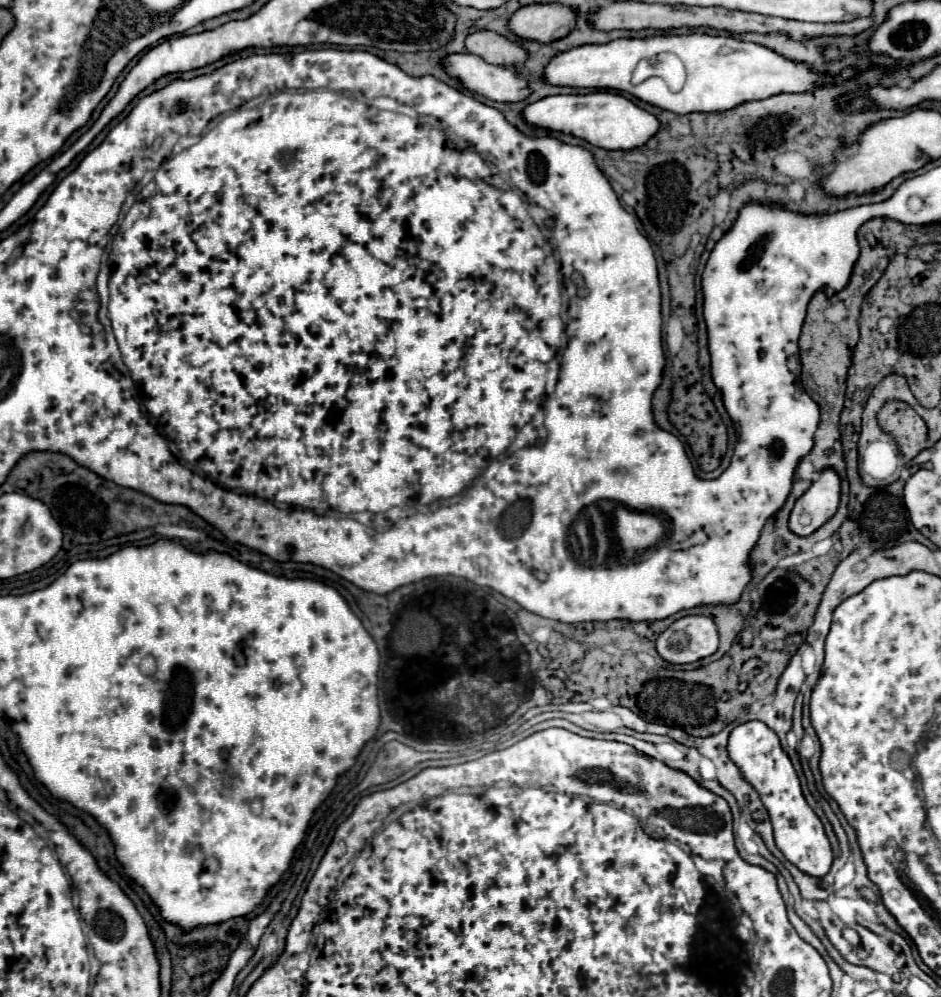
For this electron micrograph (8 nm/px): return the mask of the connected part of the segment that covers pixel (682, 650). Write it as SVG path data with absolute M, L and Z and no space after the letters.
M689 615L677 619L657 637L657 653L667 663L693 663L713 655L719 645L719 635L713 619Z

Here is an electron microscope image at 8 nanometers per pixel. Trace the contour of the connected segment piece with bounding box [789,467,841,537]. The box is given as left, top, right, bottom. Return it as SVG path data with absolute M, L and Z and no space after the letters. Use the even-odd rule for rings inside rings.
M831 467L823 469L819 473L819 479L813 481L805 495L797 499L789 517L791 531L801 537L807 537L817 531L835 515L839 507L839 493L841 481L837 471Z

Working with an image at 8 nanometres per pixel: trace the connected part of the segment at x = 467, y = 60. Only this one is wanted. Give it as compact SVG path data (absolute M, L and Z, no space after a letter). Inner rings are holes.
M453 53L443 57L441 65L449 77L489 101L521 101L529 95L521 75L501 65L489 65L477 55Z

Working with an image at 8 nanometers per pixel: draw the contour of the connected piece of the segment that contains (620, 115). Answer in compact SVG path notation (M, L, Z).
M613 93L545 97L527 105L521 111L521 117L533 127L573 135L601 149L635 149L639 145L645 145L649 137L653 137L659 129L659 121L651 113L637 107L623 95Z

